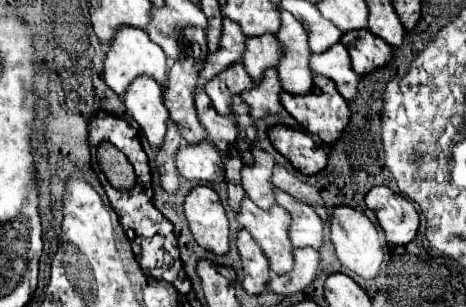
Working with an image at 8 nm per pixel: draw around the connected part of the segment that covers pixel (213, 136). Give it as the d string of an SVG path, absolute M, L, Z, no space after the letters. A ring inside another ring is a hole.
M200 88L194 94L194 106L198 112L198 120L208 132L208 140L226 156L228 146L236 140L236 122L232 116L220 116L212 106L208 94Z

